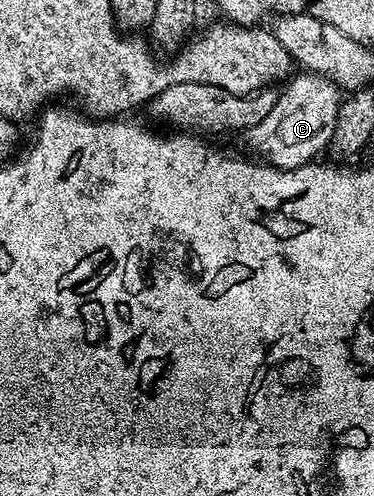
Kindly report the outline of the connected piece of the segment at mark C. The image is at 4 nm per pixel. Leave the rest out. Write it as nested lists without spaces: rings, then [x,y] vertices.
[[[297,74],[282,86],[285,88],[280,88],[271,113],[267,113],[259,125],[251,125],[243,133],[246,145],[254,151],[252,154],[272,167],[295,169],[304,163],[314,162],[320,156],[317,154],[328,148],[335,133],[335,117],[339,117],[343,98],[342,88],[325,75]]]

